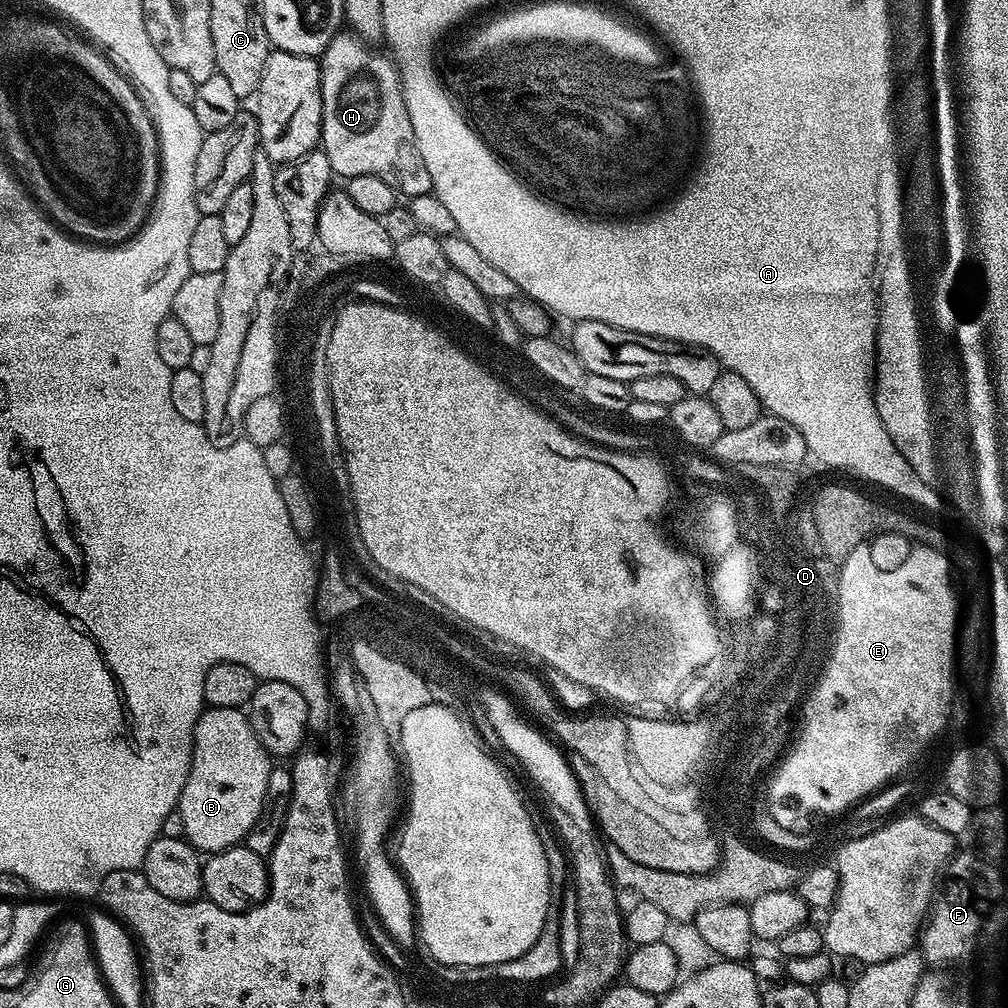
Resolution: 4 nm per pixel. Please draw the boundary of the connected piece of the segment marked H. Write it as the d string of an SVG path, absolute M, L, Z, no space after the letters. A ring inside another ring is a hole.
M341 30L318 57L322 98L322 151L326 158L330 158L330 166L337 177L374 174L374 178L382 178L382 182L386 182L386 186L393 188L401 197L427 196L432 192L430 170L426 170L426 162L422 162L422 154L414 138L414 126L410 126L410 114L406 114L400 73L396 71L395 63L385 53L384 56L369 41L351 31Z

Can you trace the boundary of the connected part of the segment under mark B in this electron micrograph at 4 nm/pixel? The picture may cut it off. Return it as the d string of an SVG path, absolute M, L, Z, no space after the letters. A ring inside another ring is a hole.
M205 707L192 735L192 765L178 805L185 826L183 839L201 854L221 852L247 841L250 830L264 812L264 799L268 797L268 779L273 767L268 751L254 734L249 717L241 709Z

